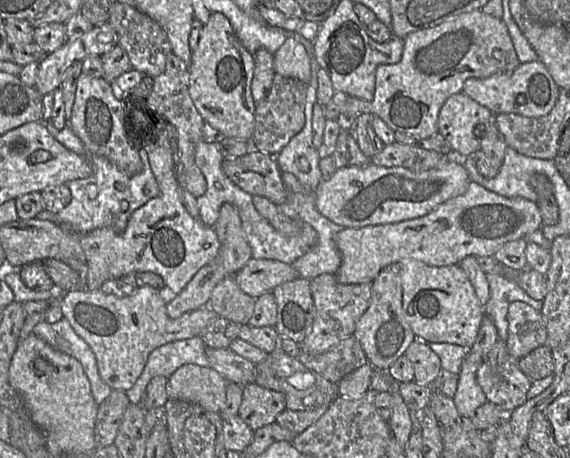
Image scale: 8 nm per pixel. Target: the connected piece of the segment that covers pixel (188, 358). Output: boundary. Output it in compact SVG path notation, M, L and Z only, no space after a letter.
M201 336L166 343L154 349L148 356L146 365L137 382L125 391L131 403L143 406L148 382L155 376L170 377L185 364L210 367L206 357L206 344Z

